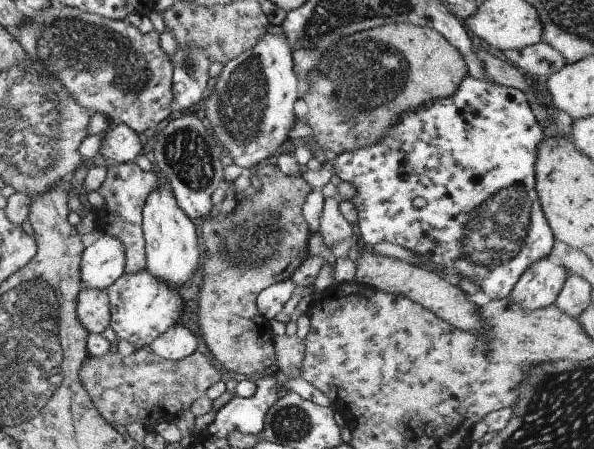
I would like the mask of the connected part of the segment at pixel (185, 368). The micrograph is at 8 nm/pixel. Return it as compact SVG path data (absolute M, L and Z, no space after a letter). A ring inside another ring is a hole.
M150 346L134 349L128 357L120 356L119 352L112 352L112 355L100 358L89 356L80 369L81 383L90 395L96 410L100 412L100 416L110 425L113 423L114 426L121 425L126 428L132 422L138 421L148 430L152 430L153 426L164 420L174 423L178 415L191 408L194 400L206 397L208 388L222 381L222 374L211 363L208 356L198 351L182 360L172 361L154 354Z

